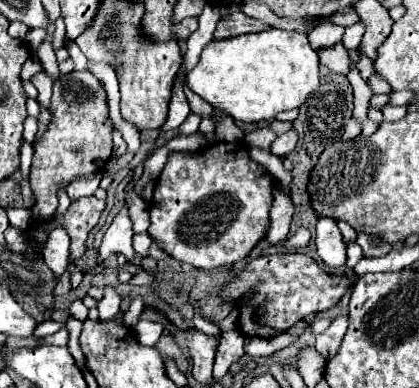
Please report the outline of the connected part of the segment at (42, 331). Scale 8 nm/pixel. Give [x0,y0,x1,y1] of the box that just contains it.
[34,321,64,337]

